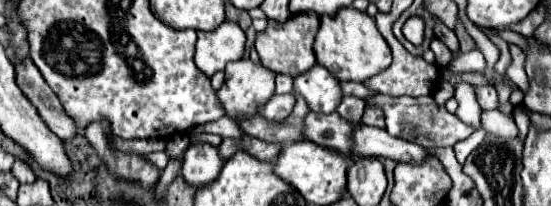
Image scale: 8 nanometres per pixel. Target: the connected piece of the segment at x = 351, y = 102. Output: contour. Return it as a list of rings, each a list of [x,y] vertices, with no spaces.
[[[345,96],[343,102],[341,102],[339,108],[337,108],[337,114],[339,114],[339,116],[345,116],[347,120],[359,122],[359,120],[361,120],[361,114],[363,114],[363,108],[365,108],[365,102],[363,102],[361,98]]]

